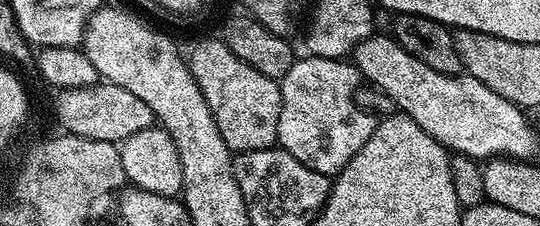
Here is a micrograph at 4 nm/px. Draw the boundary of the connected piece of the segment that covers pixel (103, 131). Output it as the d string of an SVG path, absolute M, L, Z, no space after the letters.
M97 83L85 89L63 90L55 104L55 120L60 120L60 125L76 137L119 143L130 135L138 135L138 131L153 128L154 125L154 116L146 103L133 92L109 83Z

